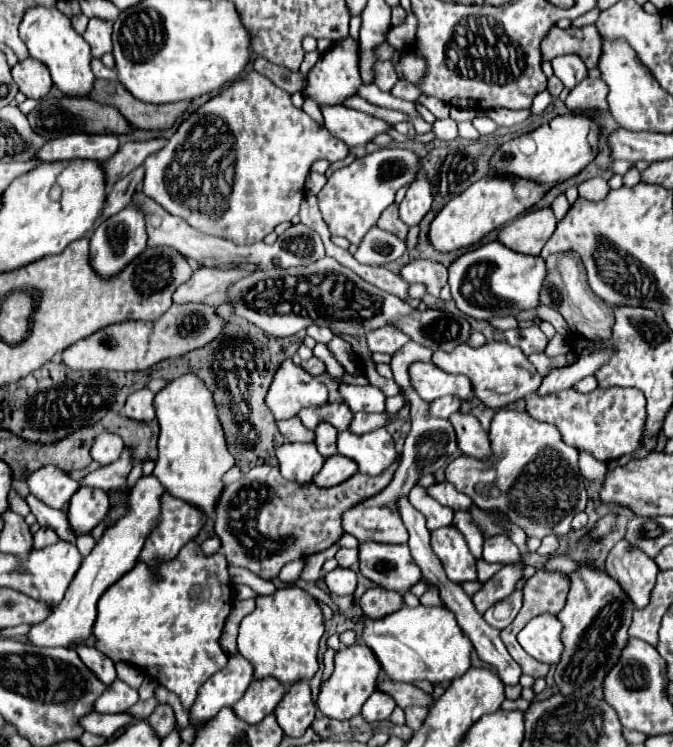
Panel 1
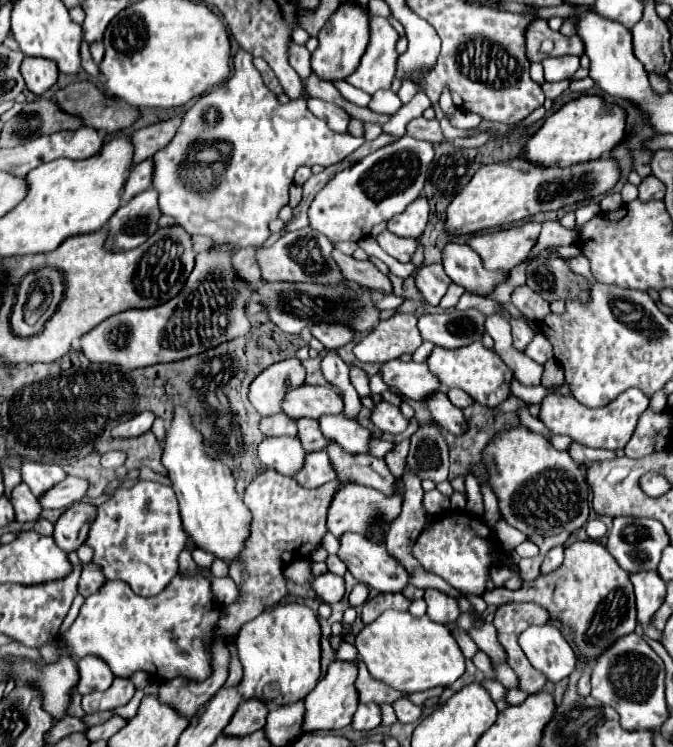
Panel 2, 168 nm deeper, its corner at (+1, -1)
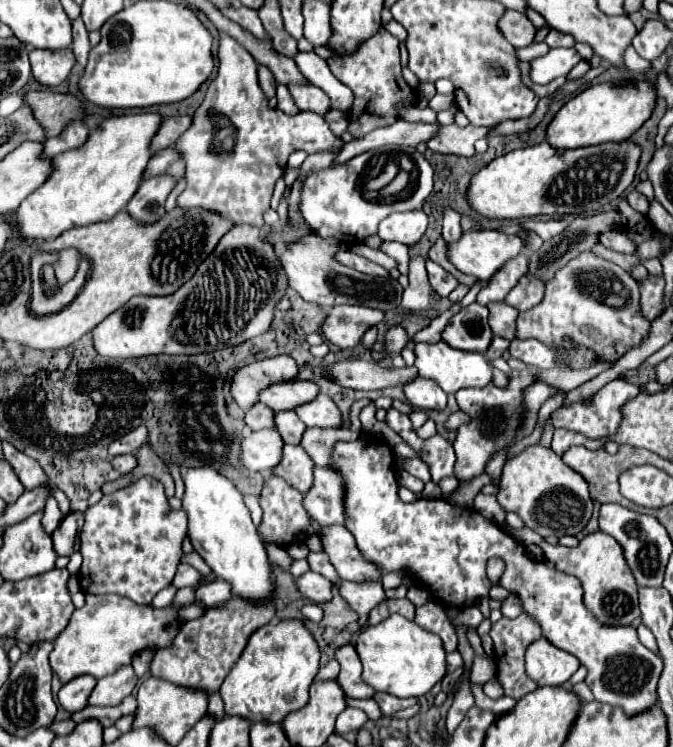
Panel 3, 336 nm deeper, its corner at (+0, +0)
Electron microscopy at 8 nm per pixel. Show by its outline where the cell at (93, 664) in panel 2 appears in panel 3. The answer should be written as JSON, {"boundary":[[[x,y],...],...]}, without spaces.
{"boundary":[[[77,676],[77,680],[71,680],[67,682],[57,698],[59,698],[59,704],[67,710],[67,712],[79,712],[87,706],[87,698],[91,694],[91,690],[95,688],[97,680],[93,676]]]}

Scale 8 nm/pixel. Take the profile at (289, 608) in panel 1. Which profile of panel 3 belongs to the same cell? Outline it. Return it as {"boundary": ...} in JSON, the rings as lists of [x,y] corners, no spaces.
{"boundary":[[[299,620],[265,624],[249,638],[241,660],[233,666],[219,688],[227,716],[239,716],[251,724],[277,724],[289,712],[301,710],[309,698],[309,686],[319,672],[319,646]]]}

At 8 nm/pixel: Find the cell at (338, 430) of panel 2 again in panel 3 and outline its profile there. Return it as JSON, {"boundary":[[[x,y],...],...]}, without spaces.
{"boundary":[[[317,394],[311,402],[297,406],[295,408],[295,414],[309,428],[311,426],[319,426],[319,428],[339,428],[341,426],[339,408],[325,394]]]}

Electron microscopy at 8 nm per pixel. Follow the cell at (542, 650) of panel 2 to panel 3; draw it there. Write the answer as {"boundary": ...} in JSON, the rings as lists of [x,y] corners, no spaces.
{"boundary":[[[545,638],[527,648],[525,664],[529,678],[535,680],[537,686],[561,686],[581,666],[573,654],[561,652]]]}

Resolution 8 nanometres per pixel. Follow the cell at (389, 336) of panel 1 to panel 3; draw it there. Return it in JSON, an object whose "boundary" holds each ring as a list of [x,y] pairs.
{"boundary":[[[393,326],[385,334],[385,346],[387,346],[389,354],[393,356],[393,366],[395,368],[403,368],[405,366],[405,362],[401,358],[401,350],[407,346],[407,342],[409,342],[409,338],[407,338],[407,334],[405,334],[405,330],[401,326]]]}

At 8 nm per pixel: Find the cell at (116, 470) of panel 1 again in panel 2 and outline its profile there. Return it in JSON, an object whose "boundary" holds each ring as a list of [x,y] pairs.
{"boundary":[[[66,477],[60,485],[56,485],[56,489],[44,493],[44,497],[40,497],[40,503],[44,509],[66,509],[78,503],[86,495],[88,487],[90,483],[86,479]]]}

